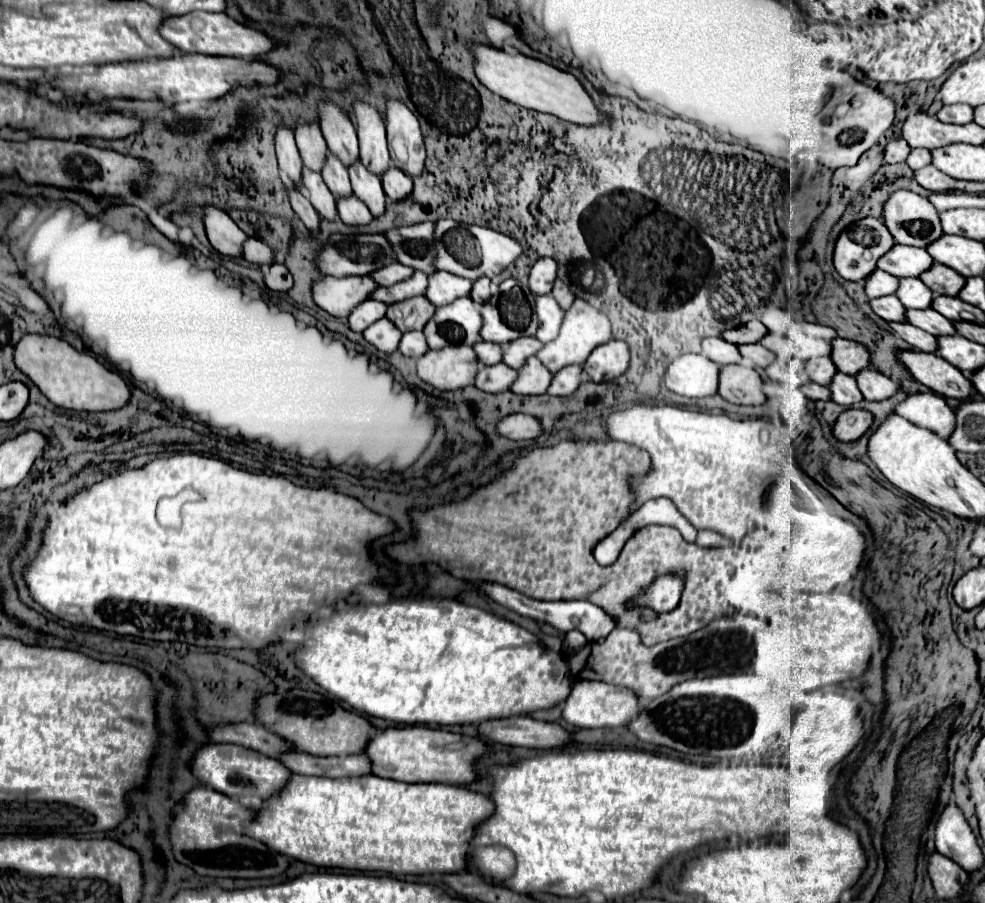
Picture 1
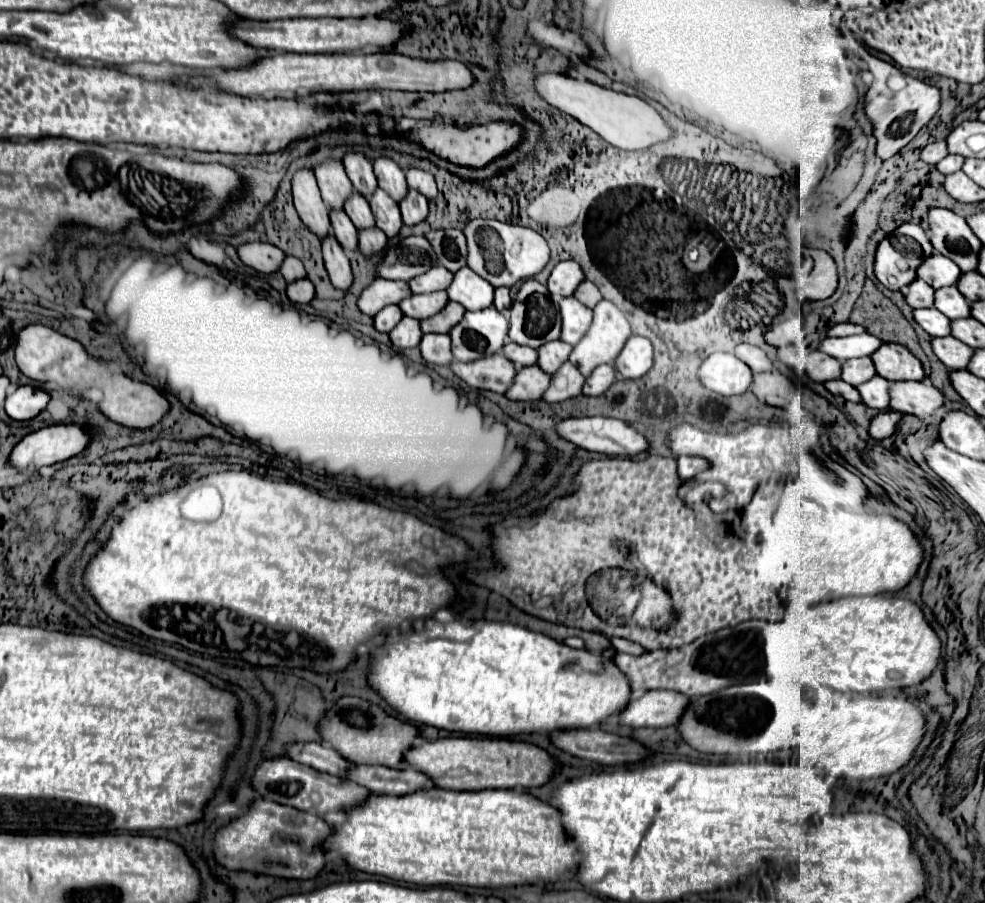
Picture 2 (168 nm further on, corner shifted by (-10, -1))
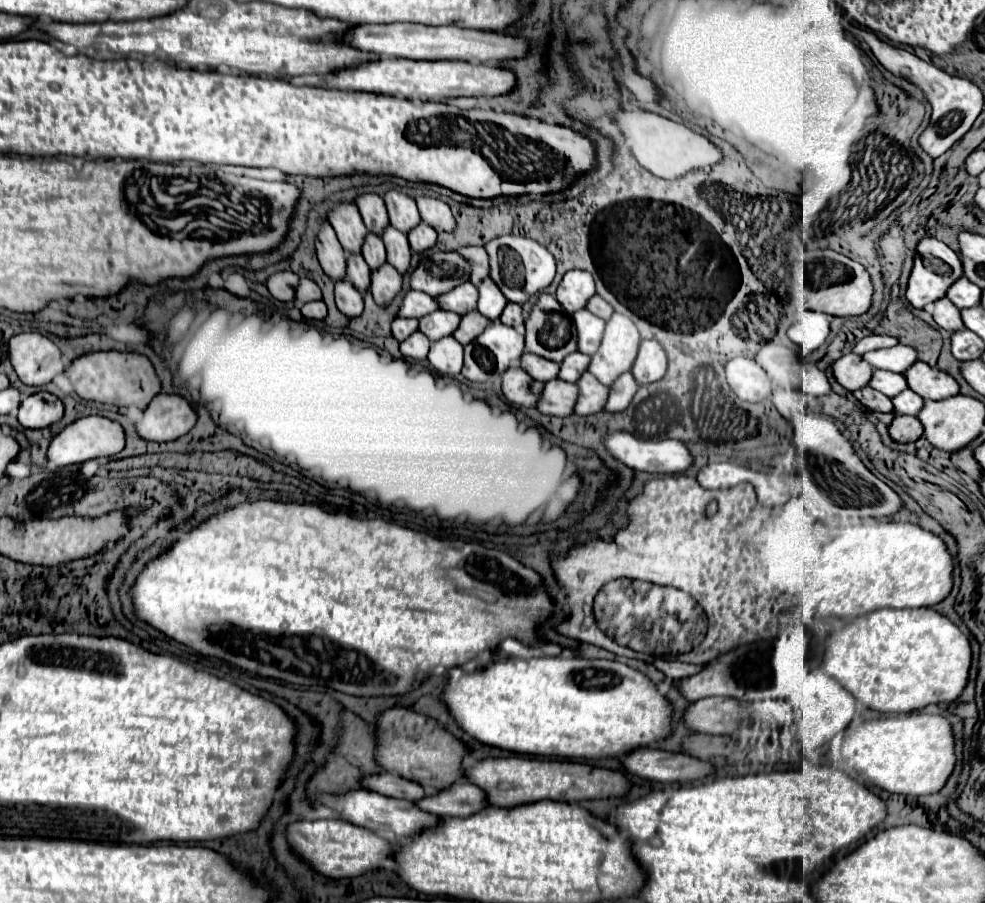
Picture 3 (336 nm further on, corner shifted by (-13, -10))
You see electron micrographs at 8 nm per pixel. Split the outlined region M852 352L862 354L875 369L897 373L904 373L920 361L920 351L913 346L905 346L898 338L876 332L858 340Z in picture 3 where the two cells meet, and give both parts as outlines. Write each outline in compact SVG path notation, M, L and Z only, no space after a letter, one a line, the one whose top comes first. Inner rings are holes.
M873 332L867 337L858 340L852 348L853 353L866 354L872 350L880 350L883 348L891 348L892 346L899 345L899 339L888 335Z
M899 343L899 345L891 348L866 352L862 358L868 359L875 369L904 373L920 361L920 351L915 350L913 346L905 346L905 344Z

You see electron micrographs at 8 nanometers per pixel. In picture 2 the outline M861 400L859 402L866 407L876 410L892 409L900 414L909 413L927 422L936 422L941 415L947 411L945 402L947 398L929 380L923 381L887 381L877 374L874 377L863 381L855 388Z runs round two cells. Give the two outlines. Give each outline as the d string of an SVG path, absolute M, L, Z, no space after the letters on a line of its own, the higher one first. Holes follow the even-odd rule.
M877 374L874 377L863 381L856 386L861 400L859 402L866 407L871 407L876 410L889 409L889 397L887 397L887 388L889 388L889 381L880 377Z
M929 380L889 381L889 409L909 413L927 422L936 422L947 411L947 398Z

